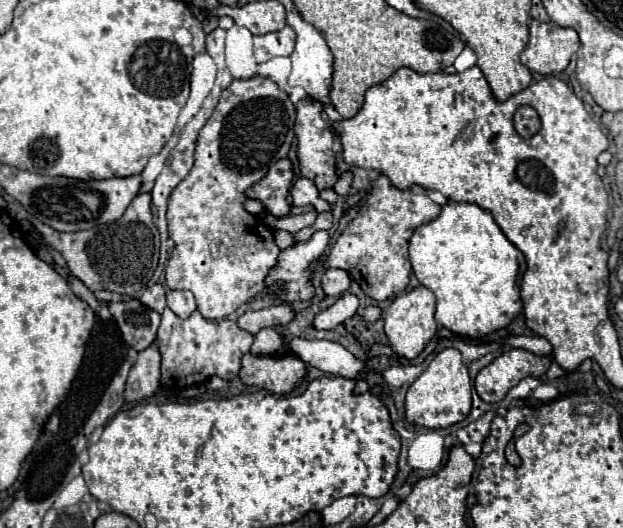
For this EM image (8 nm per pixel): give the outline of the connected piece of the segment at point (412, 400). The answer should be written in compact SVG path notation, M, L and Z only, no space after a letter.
M444 348L430 366L418 376L418 380L406 392L406 420L424 428L448 428L464 420L470 412L472 382L462 354L456 348Z

